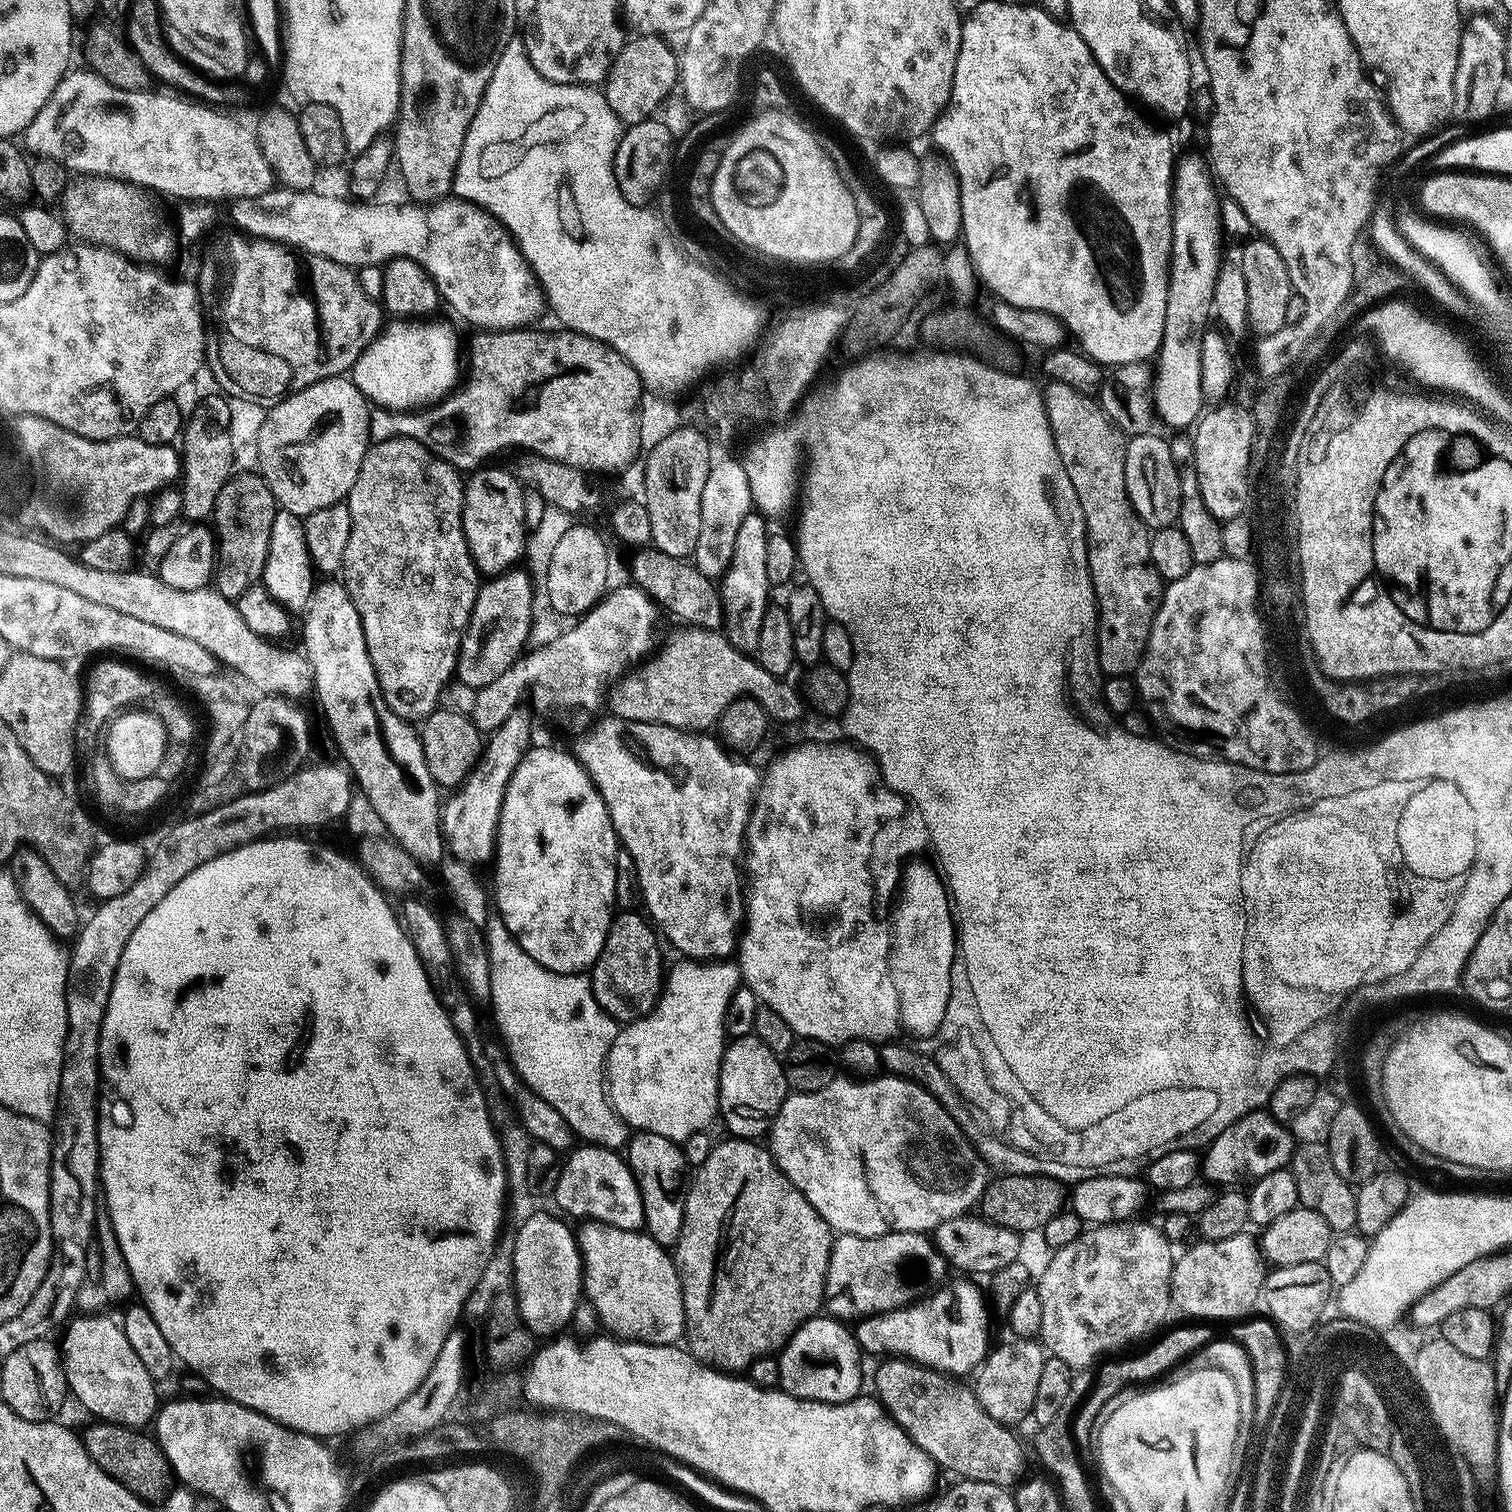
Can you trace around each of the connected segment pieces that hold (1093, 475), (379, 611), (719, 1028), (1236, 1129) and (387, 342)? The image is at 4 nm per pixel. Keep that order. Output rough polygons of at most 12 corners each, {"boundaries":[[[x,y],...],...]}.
{"boundaries":[[[1044,392],[1074,482],[1105,677],[1140,662],[1165,581],[1126,494],[1125,433]],[[375,441],[342,583],[408,722],[456,676],[482,573],[461,473]],[[682,958],[607,1052],[612,1108],[676,1143],[719,1113],[733,961]],[[1247,1112],[1207,1145],[1202,1176],[1236,1186],[1289,1167],[1294,1137]],[[392,323],[352,365],[373,405],[414,410],[457,383],[456,336]]]}

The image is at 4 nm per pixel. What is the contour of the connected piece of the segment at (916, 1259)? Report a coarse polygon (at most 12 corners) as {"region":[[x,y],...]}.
{"region":[[923,1232],[837,1235],[825,1293],[906,1308],[950,1265]]}

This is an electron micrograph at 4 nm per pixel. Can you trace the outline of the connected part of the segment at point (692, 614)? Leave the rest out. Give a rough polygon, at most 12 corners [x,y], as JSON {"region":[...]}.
{"region":[[646,548],[631,580],[691,627],[717,631],[717,583]]}

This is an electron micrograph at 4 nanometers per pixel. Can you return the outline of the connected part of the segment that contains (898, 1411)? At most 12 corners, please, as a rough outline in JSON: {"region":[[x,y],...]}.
{"region":[[909,1358],[875,1399],[941,1469],[1015,1485],[1024,1452],[963,1379]]}

